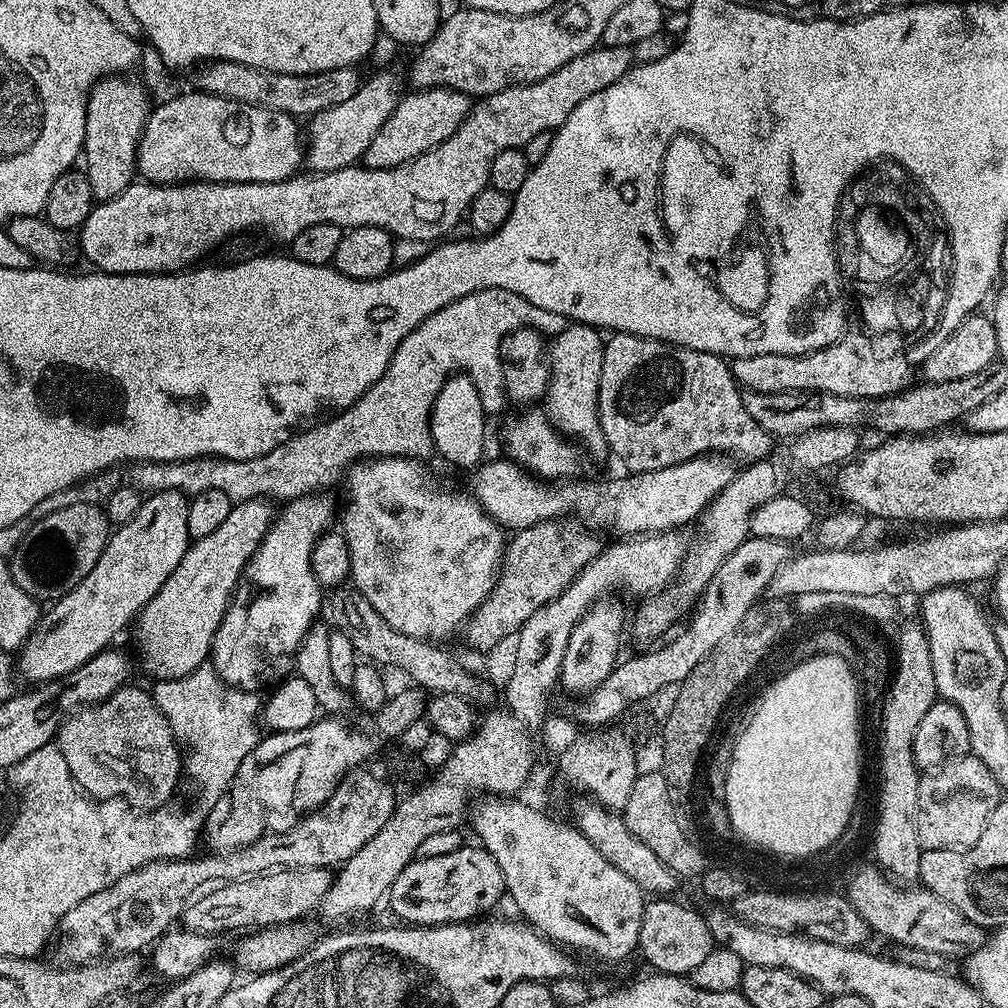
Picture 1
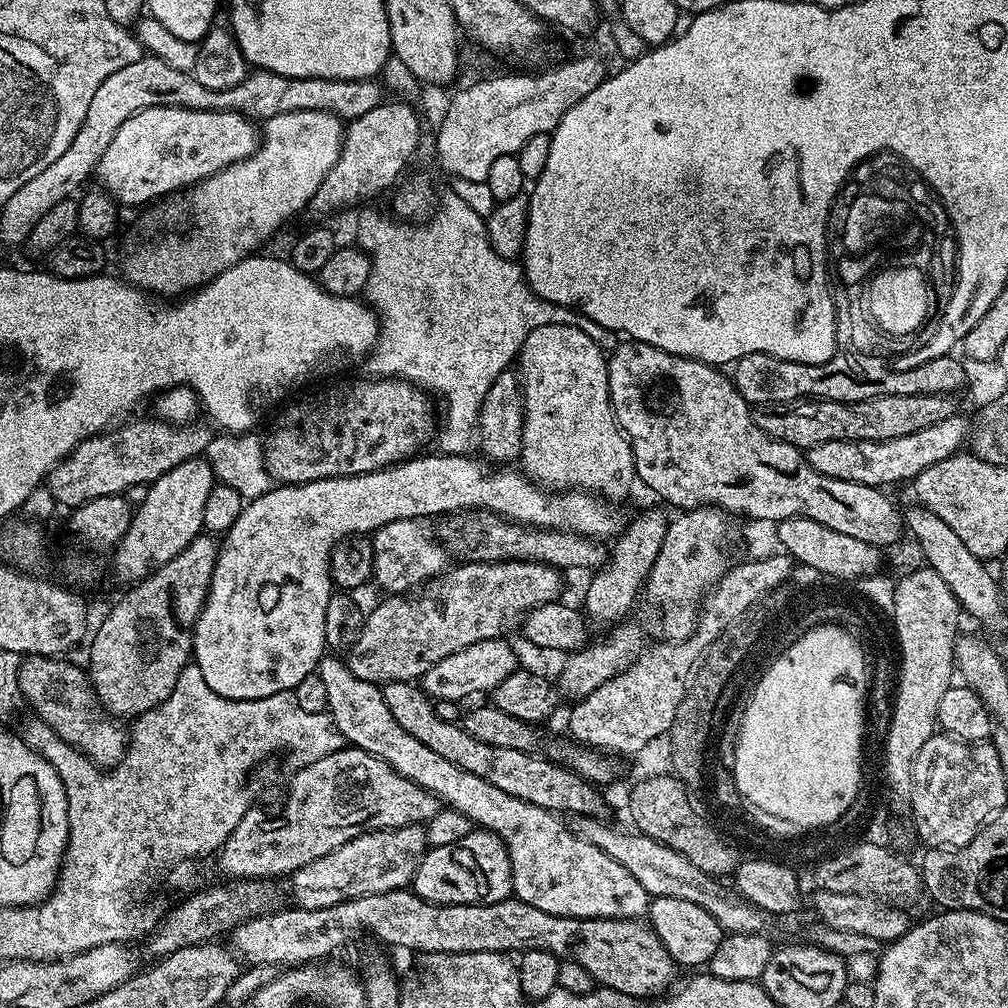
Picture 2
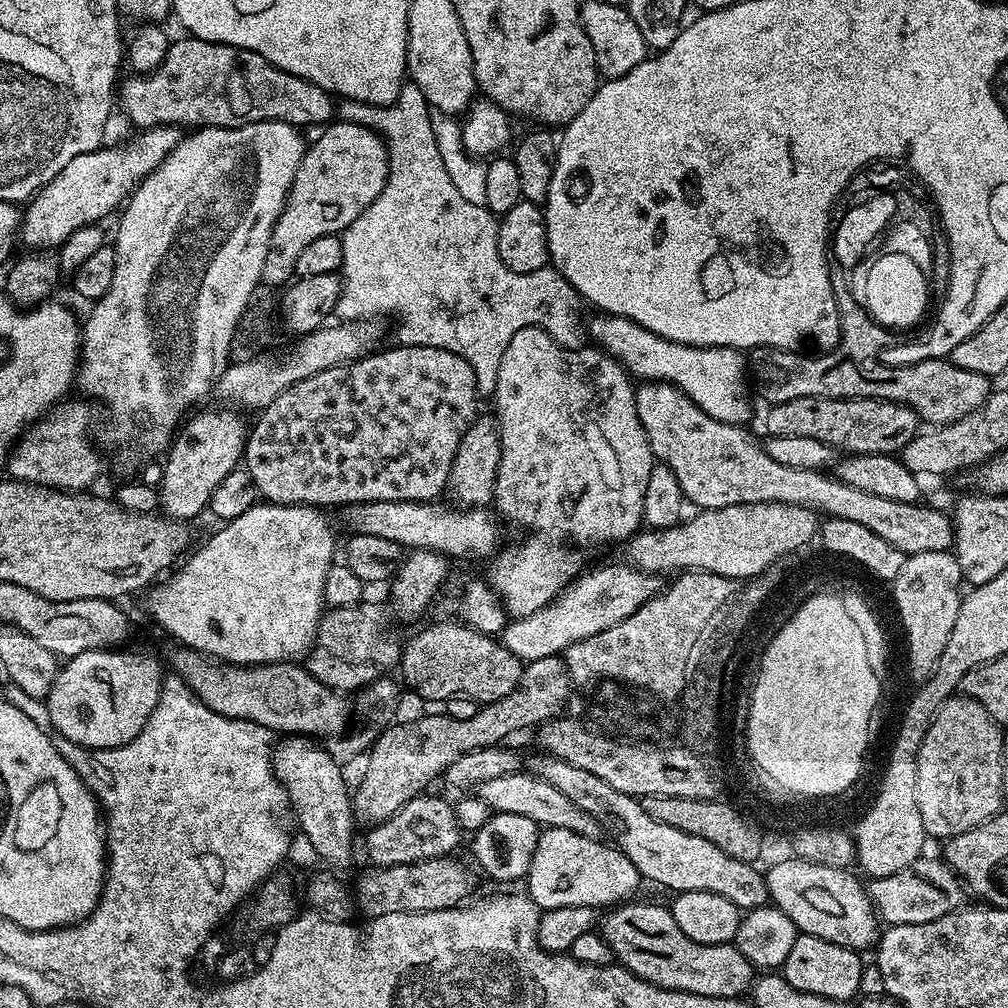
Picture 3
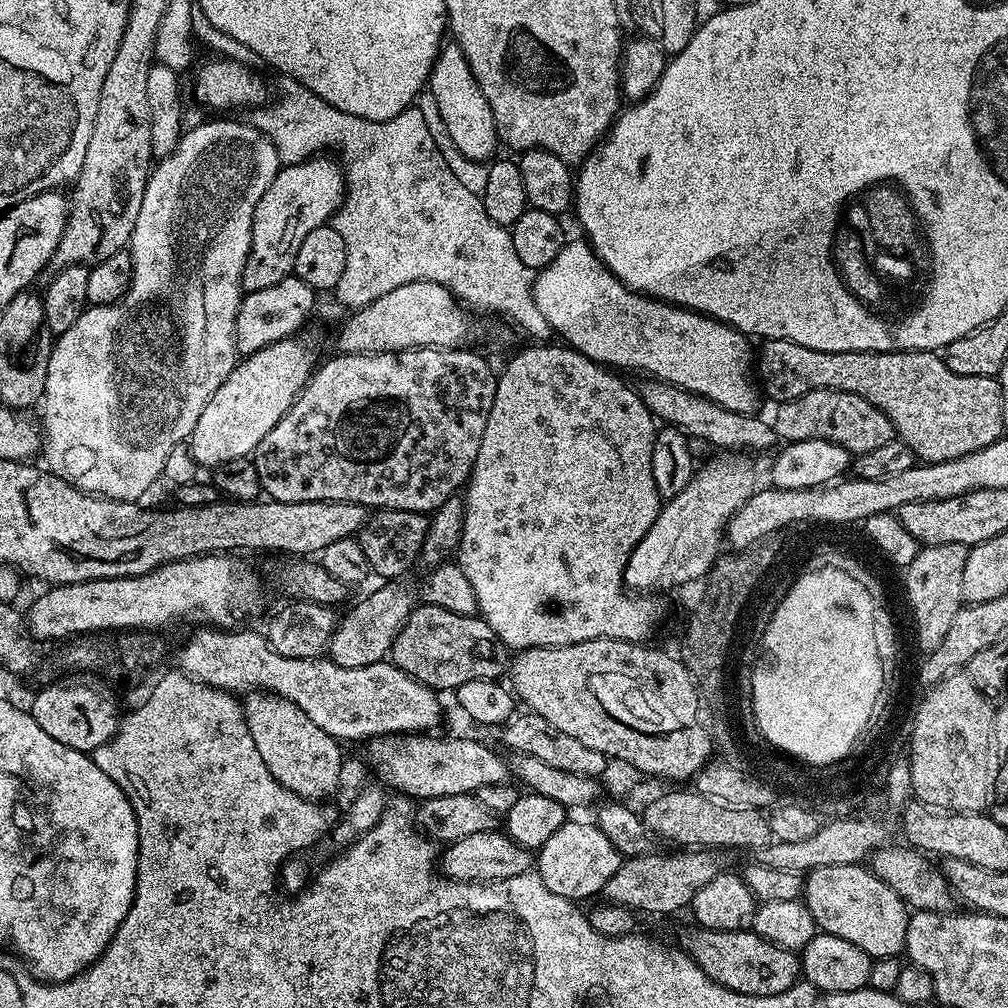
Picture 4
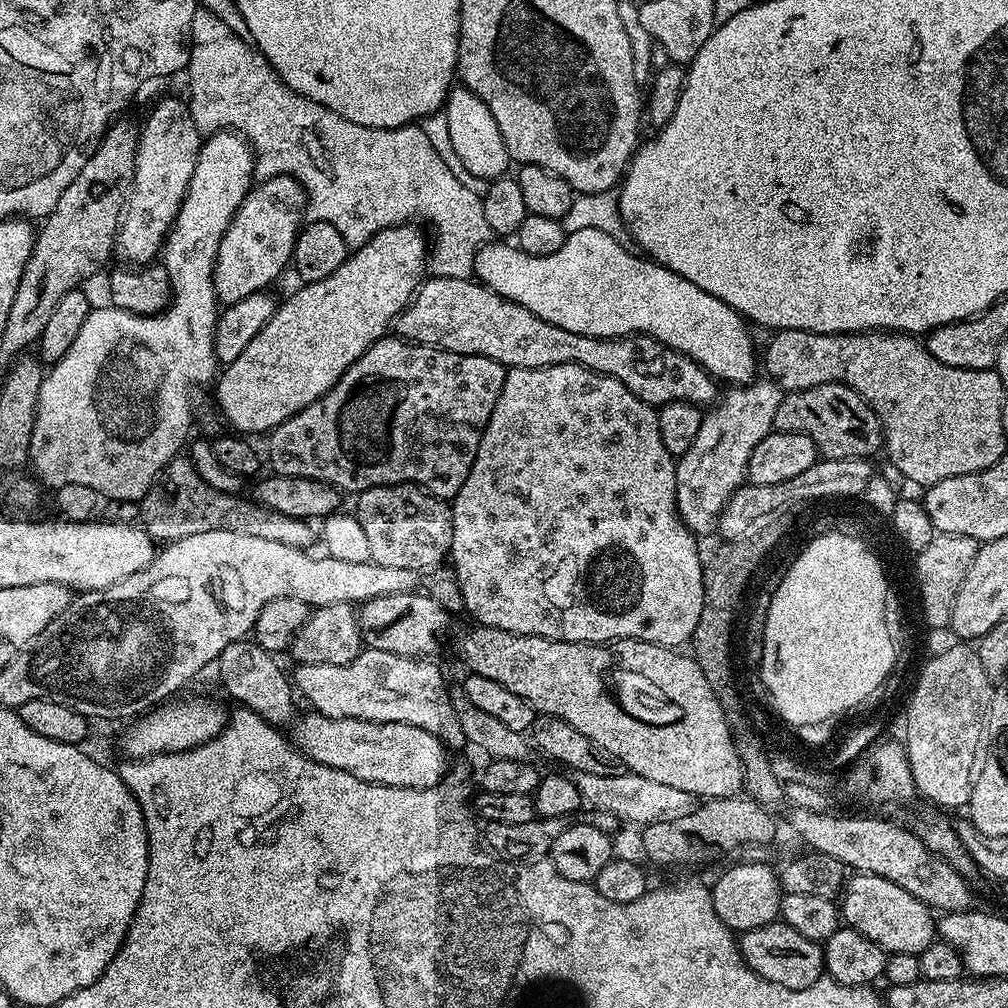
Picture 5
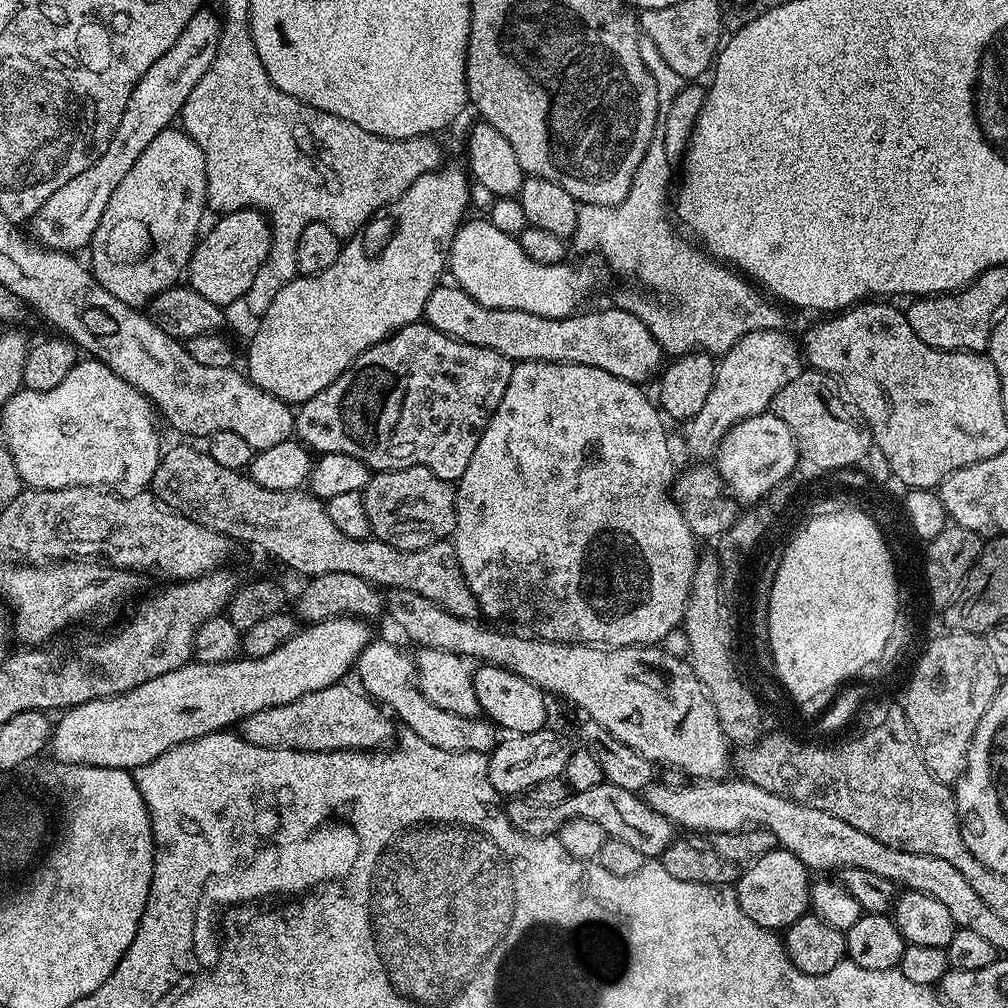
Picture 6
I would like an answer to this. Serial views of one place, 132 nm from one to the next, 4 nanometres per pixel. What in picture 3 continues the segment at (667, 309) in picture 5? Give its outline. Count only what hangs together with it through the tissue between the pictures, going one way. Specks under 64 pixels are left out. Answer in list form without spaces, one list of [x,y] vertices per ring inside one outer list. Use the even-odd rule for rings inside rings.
[[[596,314],[586,324],[586,332],[593,345],[607,352],[625,372],[637,381],[662,380],[673,384],[694,406],[718,422],[747,425],[752,416],[753,393],[750,391],[750,373],[746,356],[738,348],[695,348],[670,342],[625,316]]]

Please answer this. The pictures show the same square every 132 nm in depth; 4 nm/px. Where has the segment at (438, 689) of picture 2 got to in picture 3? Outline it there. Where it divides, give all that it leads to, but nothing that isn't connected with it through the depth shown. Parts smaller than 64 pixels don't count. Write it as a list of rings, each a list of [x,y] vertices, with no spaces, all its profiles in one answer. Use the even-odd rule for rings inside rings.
[[[627,562],[619,563],[596,568],[593,572],[585,571],[542,610],[505,624],[502,633],[504,648],[515,654],[521,662],[560,656],[574,640],[585,640],[630,618],[638,606],[660,591],[662,581],[659,575],[639,572]]]

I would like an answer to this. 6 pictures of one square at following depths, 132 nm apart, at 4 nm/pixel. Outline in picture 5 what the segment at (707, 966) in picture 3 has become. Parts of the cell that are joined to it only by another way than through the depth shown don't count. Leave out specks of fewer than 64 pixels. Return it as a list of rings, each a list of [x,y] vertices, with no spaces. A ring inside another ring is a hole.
[[[773,922],[761,928],[752,928],[739,937],[738,943],[740,957],[748,968],[778,986],[786,986],[790,990],[806,990],[806,986],[820,983],[825,975],[823,947],[817,941],[798,934],[798,930],[789,924]]]

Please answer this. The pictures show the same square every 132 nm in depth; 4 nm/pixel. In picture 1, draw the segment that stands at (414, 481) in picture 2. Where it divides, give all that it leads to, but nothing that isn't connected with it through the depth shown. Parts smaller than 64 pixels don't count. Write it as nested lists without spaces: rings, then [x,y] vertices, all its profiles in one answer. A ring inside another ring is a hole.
[[[705,454],[662,470],[623,474],[609,484],[585,478],[545,482],[521,468],[515,460],[501,458],[488,462],[481,463],[471,473],[470,492],[501,528],[529,528],[547,520],[571,517],[568,515],[576,512],[575,519],[583,527],[601,533],[617,532],[615,535],[620,538],[683,529],[683,524],[691,520],[693,523],[734,475],[733,461],[724,454]],[[309,494],[287,501],[281,507],[284,509],[275,513],[259,550],[248,560],[244,573],[240,575],[240,583],[236,585],[232,601],[228,603],[226,614],[212,639],[210,653],[213,670],[232,688],[259,693],[267,684],[280,684],[293,671],[302,638],[321,615],[322,589],[314,578],[312,551],[318,537],[329,527],[328,519],[332,516],[332,504],[326,497],[324,494]]]

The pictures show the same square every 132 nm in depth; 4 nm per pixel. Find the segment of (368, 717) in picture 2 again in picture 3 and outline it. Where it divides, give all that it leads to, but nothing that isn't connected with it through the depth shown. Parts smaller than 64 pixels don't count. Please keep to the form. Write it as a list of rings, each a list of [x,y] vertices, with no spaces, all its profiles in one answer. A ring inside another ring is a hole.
[[[546,828],[540,833],[534,858],[528,867],[526,892],[541,910],[562,906],[590,906],[600,910],[603,904],[616,906],[627,901],[631,897],[628,895],[641,882],[641,874],[634,862],[611,843],[591,840],[582,834],[574,834],[574,830]]]

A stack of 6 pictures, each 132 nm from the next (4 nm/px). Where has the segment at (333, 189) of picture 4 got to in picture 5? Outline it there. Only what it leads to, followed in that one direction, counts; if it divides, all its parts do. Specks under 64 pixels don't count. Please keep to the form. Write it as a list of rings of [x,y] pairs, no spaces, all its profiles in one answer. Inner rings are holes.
[[[275,176],[269,180],[260,180],[240,203],[240,209],[234,214],[230,226],[225,230],[222,242],[218,246],[216,265],[212,271],[212,281],[216,290],[216,299],[227,306],[250,298],[250,294],[263,292],[292,263],[292,251],[300,229],[306,220],[308,198],[302,185],[293,176]]]

